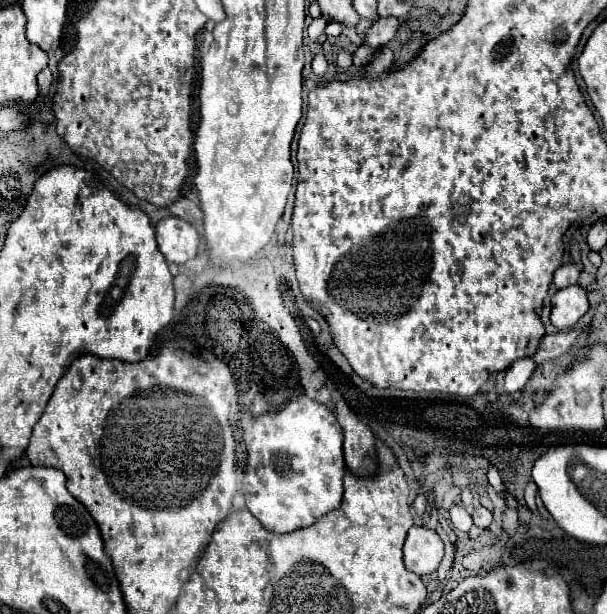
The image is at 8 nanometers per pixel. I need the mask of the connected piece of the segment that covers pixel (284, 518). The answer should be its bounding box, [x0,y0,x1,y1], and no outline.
[241,396,345,532]

